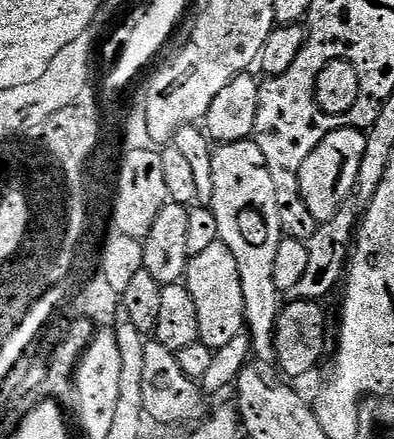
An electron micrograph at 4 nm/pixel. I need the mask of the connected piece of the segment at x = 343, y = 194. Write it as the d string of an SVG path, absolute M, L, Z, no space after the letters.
M337 127L305 159L305 167L301 167L299 186L301 199L305 199L305 207L309 207L309 215L320 223L328 221L337 213L340 206L348 202L357 183L357 171L361 171L361 155L365 155L366 132L362 129Z

